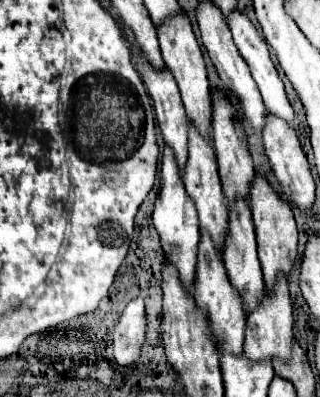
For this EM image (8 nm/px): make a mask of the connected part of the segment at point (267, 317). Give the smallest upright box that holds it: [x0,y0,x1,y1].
[244,273,294,361]

